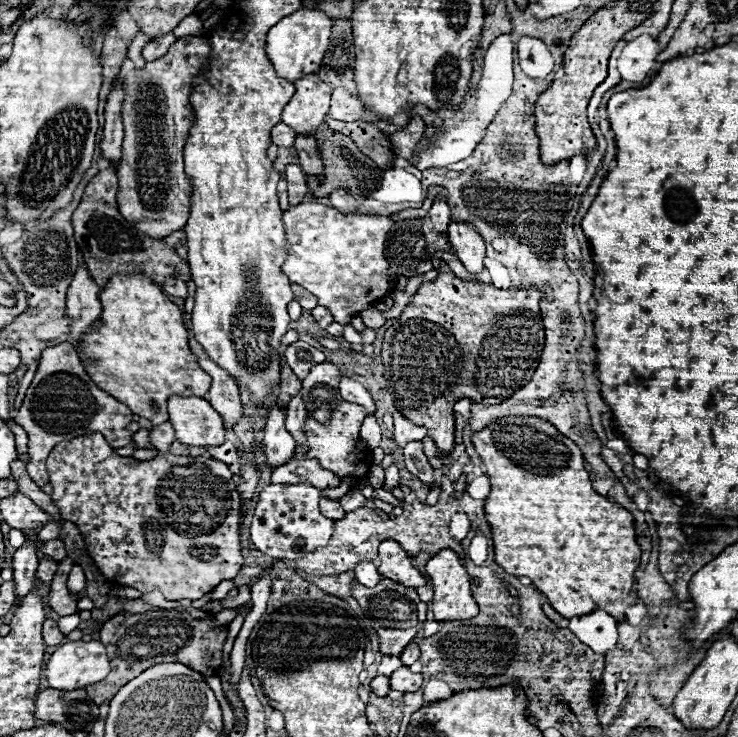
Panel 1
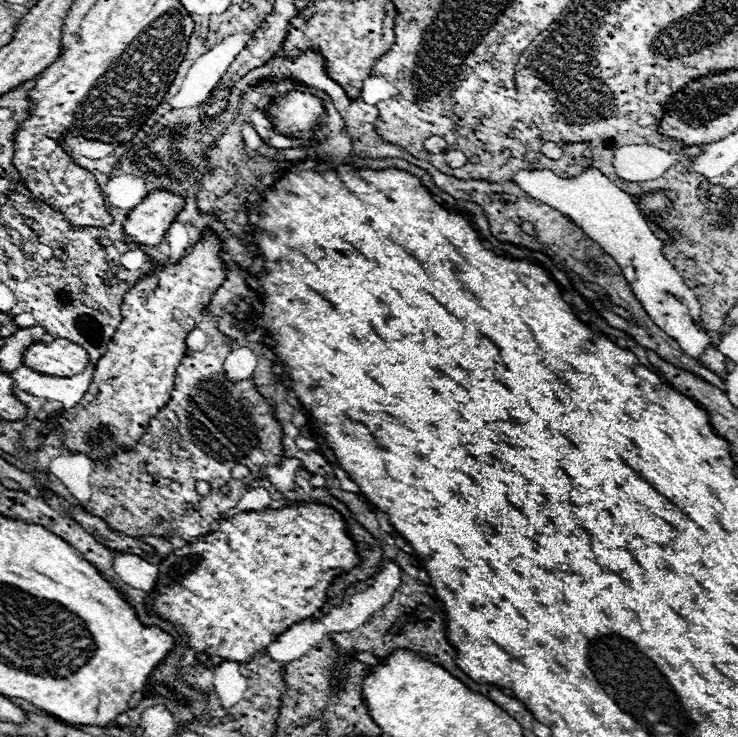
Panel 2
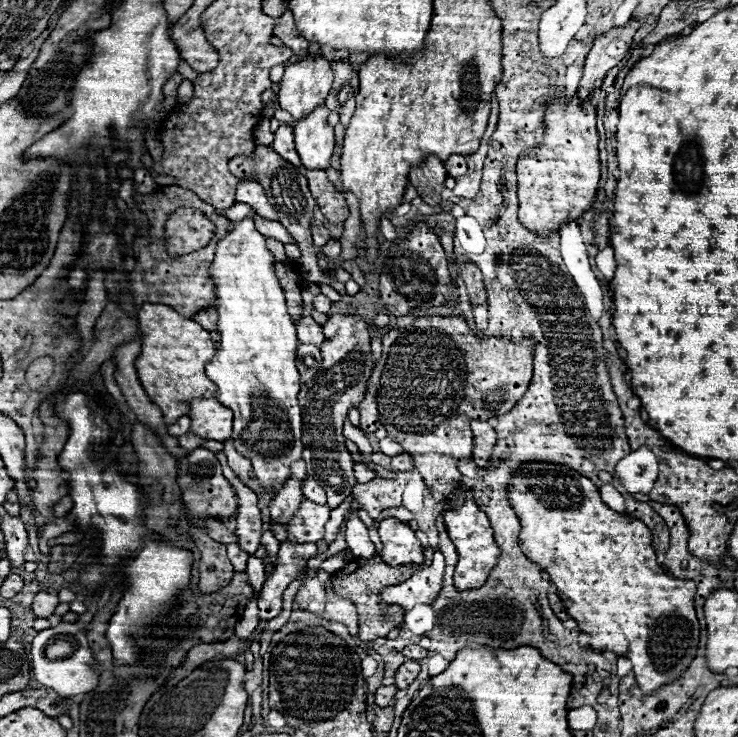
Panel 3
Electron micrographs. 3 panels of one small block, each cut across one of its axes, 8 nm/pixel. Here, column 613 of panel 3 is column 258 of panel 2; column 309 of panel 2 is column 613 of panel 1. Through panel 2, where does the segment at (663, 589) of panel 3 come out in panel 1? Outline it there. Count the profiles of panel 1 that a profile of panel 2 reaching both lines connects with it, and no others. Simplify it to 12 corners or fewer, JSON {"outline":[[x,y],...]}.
{"outline":[[552,424],[472,436],[496,562],[618,622],[642,556]]}

